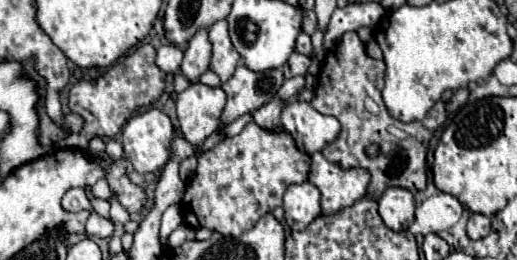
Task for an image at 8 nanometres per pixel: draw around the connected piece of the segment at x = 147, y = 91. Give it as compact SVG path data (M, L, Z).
M148 43L140 45L136 51L126 55L122 61L116 61L106 77L96 81L78 81L68 95L68 105L74 113L84 117L84 129L78 135L70 135L62 141L62 147L86 149L92 137L114 137L126 119L132 117L130 105L152 105L164 93L166 73L156 65L156 49Z

